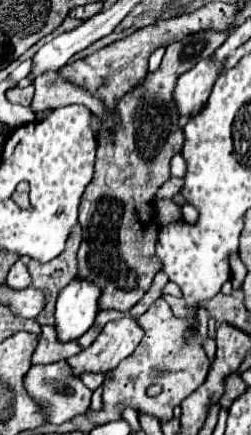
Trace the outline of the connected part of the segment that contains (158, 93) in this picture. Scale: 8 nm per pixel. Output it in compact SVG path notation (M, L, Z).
M202 31L166 47L160 69L150 73L142 83L138 83L138 87L134 87L134 91L130 91L130 95L124 95L116 103L116 123L110 119L102 99L86 89L62 81L56 71L46 71L34 79L36 95L30 105L32 111L82 103L98 121L102 121L104 127L102 141L98 141L94 181L88 185L80 203L82 245L78 251L78 277L90 279L102 289L102 309L132 309L150 289L154 275L162 271L162 265L154 259L160 231L154 201L156 191L170 179L170 159L182 151L184 143L184 131L178 125L180 115L174 107L174 83L178 81L178 75L190 71L200 57L214 55L228 33L230 31Z

